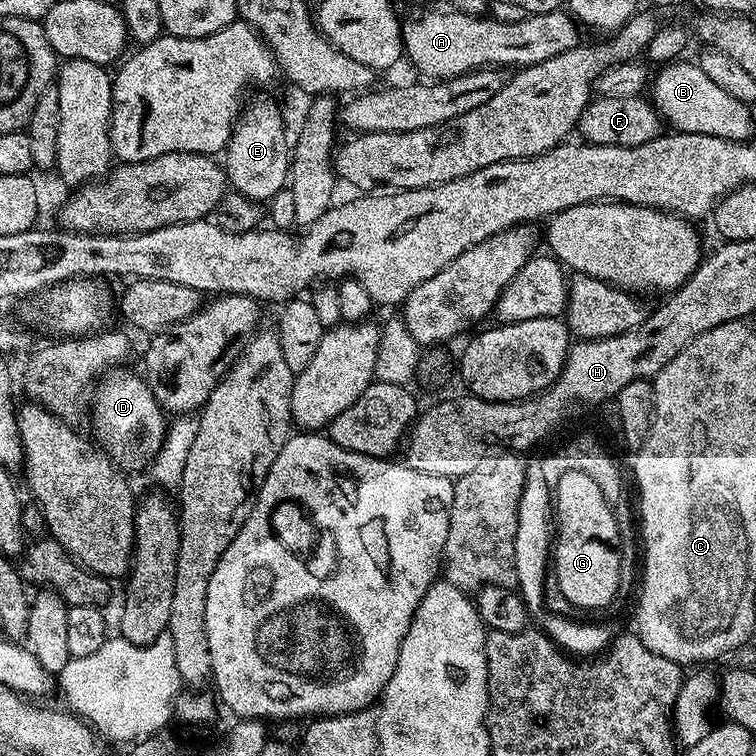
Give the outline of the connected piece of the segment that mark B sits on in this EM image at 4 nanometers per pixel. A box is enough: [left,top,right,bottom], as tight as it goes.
[650,62,753,142]

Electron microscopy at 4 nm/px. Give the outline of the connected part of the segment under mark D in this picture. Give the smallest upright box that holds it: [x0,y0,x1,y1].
[92,366,166,474]

